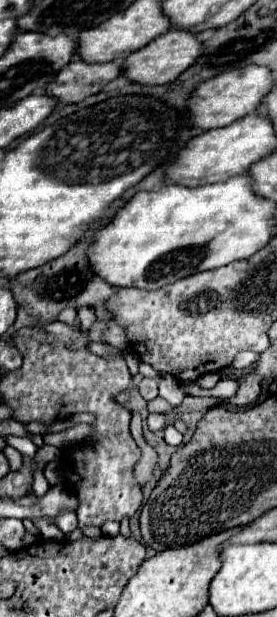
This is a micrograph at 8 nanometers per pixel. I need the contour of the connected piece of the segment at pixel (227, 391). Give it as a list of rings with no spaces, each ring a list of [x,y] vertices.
[[[220,379],[220,381],[210,389],[210,393],[212,393],[212,397],[222,397],[222,399],[226,399],[226,397],[232,397],[232,395],[236,393],[236,387],[238,387],[238,383],[236,383],[234,379]]]

